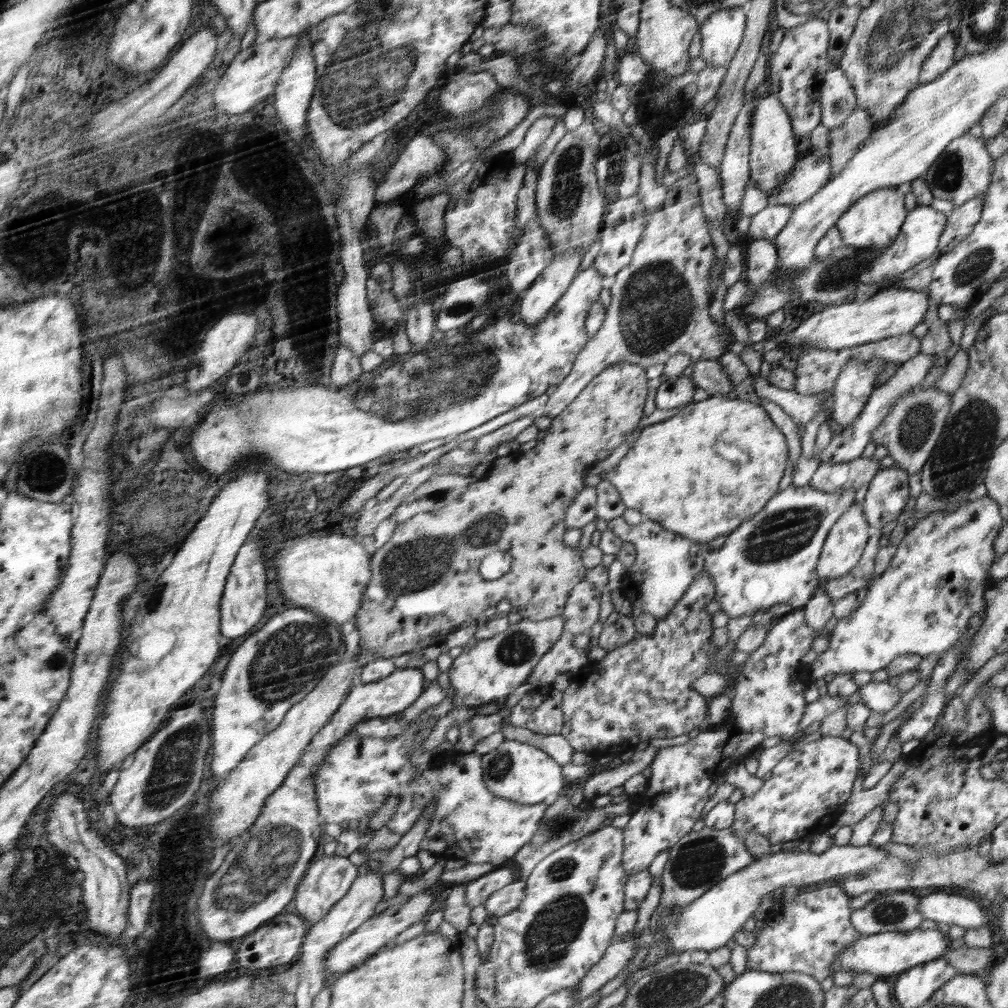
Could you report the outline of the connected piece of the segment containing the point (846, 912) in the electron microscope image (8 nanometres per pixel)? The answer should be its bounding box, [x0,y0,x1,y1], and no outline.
[747,882,863,980]

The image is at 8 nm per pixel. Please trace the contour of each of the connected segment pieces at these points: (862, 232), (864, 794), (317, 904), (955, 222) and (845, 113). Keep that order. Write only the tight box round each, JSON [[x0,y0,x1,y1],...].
[[835,183,910,251],[827,755,910,836],[296,855,358,925],[914,198,984,270],[821,64,858,128]]

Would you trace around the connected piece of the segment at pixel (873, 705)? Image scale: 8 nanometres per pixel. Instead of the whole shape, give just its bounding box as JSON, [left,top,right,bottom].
[859,681,903,714]

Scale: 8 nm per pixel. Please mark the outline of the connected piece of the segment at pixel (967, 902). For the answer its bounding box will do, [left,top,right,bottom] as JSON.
[917,890,989,928]

